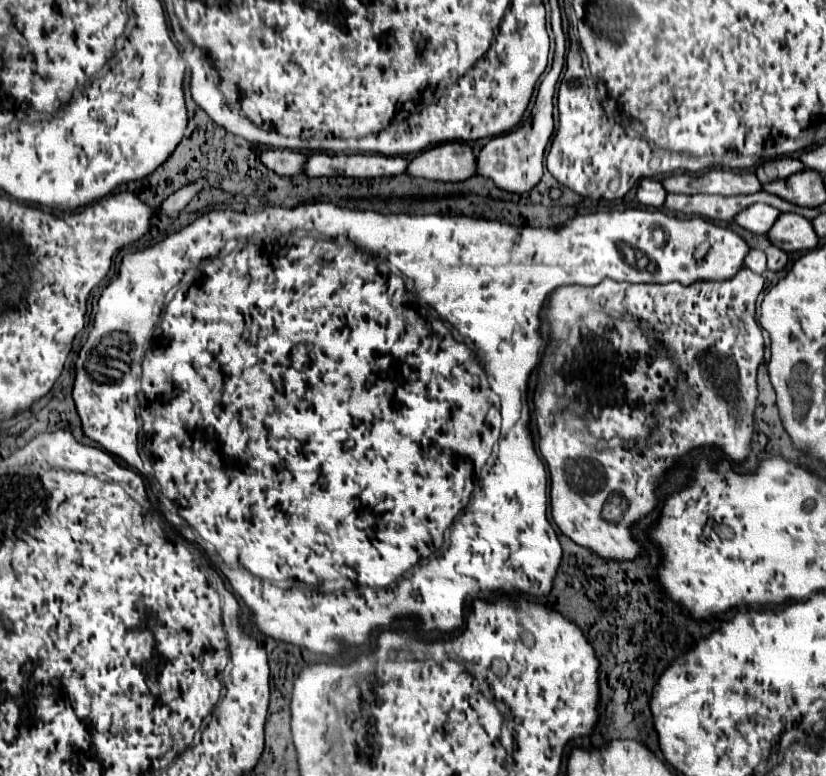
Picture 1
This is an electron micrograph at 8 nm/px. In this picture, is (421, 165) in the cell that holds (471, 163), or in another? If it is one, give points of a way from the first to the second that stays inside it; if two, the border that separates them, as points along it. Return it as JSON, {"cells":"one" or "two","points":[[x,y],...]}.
{"cells":"one","points":[[446,175]]}

